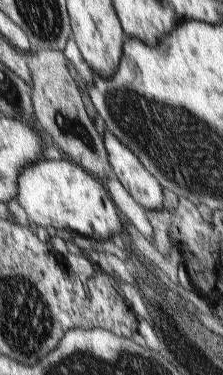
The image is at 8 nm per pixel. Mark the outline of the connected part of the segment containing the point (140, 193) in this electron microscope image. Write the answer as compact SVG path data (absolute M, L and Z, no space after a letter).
M110 130L104 134L104 146L114 170L113 175L126 188L126 192L141 204L145 210L157 211L163 208L163 186L144 168L136 154L124 146Z

